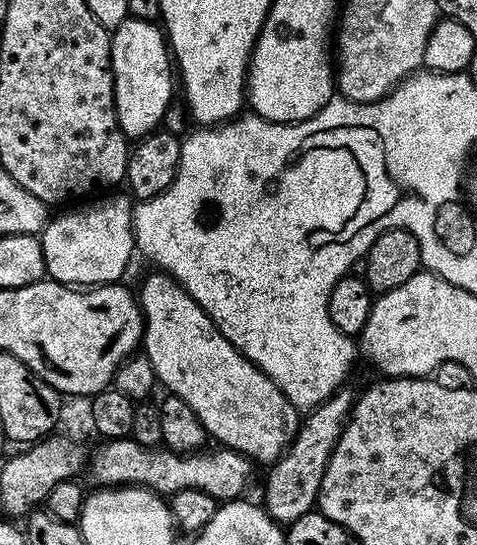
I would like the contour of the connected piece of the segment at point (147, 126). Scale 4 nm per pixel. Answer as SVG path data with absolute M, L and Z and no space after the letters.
M128 16L111 33L111 70L113 71L113 91L115 92L115 110L121 131L129 139L138 139L154 133L160 128L168 108L173 105L171 99L171 77L173 81L173 54L168 46L164 30L156 22L142 21Z

